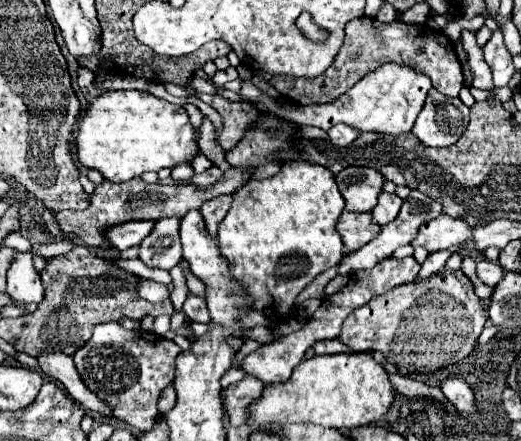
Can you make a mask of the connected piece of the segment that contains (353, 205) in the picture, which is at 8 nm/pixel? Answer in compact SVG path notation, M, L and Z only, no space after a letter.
M349 166L335 176L339 190L345 198L347 212L371 212L375 206L375 198L381 194L383 176L375 174L371 168Z

